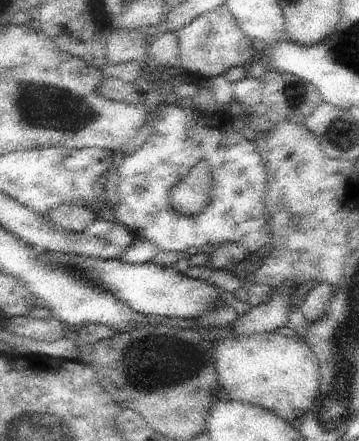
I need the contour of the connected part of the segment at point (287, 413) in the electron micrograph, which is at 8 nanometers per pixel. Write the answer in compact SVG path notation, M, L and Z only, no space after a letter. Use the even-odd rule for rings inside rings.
M258 332L238 338L230 337L222 339L213 352L216 352L213 361L223 396L238 402L264 406L265 409L272 410L274 414L278 414L288 422L302 417L320 392L321 372L318 357L304 337L294 332L289 335L282 335L280 332Z

